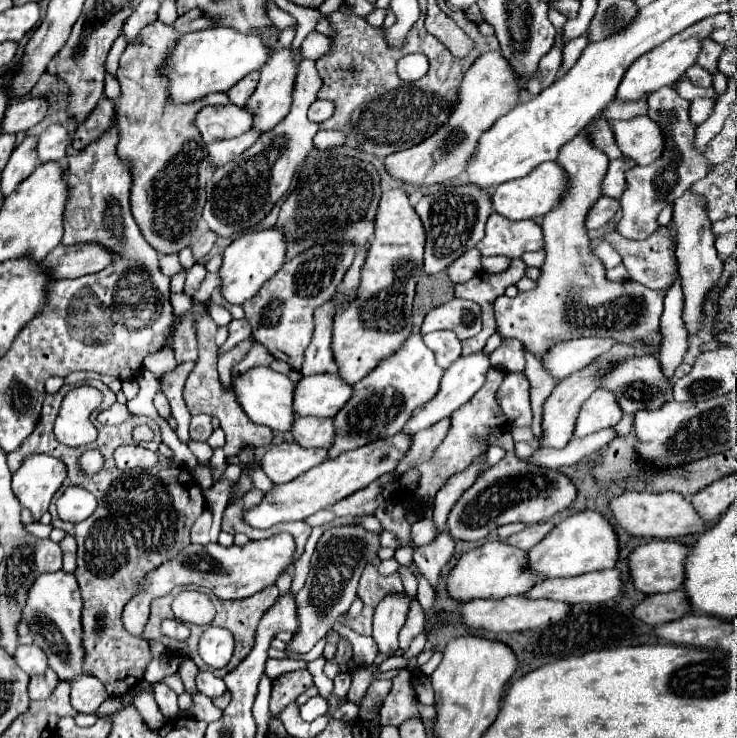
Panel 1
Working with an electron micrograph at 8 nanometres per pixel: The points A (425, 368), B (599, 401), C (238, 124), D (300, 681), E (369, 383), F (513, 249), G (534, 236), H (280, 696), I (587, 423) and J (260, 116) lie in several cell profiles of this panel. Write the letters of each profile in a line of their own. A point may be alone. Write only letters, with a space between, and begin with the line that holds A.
A E
B I
C
D H
F G
J

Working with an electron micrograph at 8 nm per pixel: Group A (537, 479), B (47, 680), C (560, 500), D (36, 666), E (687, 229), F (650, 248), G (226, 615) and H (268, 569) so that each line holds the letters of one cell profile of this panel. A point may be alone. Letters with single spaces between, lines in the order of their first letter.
A C
B
D
E
F
G
H

